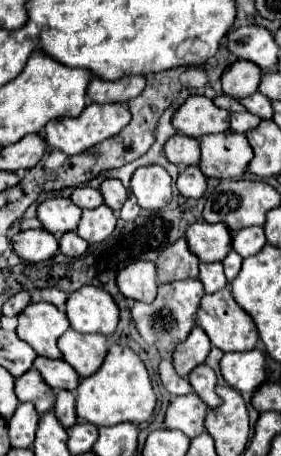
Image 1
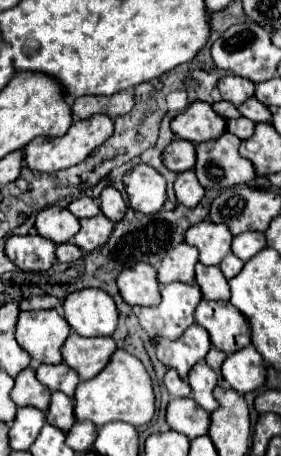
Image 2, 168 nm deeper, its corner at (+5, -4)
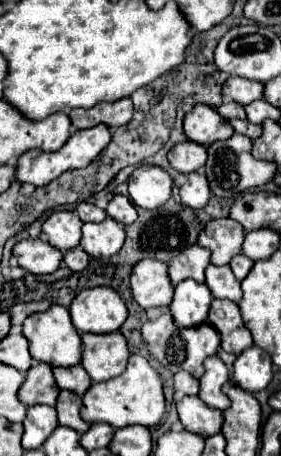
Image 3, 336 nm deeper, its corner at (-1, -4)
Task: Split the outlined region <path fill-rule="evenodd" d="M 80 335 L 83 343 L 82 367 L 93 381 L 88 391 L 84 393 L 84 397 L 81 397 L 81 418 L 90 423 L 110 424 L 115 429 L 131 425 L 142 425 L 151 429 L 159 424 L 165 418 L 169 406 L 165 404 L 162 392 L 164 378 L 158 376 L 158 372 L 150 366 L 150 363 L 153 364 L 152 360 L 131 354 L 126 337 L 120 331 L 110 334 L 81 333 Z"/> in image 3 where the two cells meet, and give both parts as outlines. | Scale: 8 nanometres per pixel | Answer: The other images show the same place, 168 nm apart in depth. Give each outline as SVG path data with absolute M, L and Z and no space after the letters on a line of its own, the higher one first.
M120 331L80 335L83 343L82 367L93 383L110 380L126 371L131 353L126 337Z
M131 354L123 374L104 382L93 383L84 393L84 397L81 397L81 418L90 423L110 424L115 429L131 425L142 425L151 429L159 424L165 418L169 406L165 404L162 392L164 378L158 376L150 363L153 364L150 359Z

